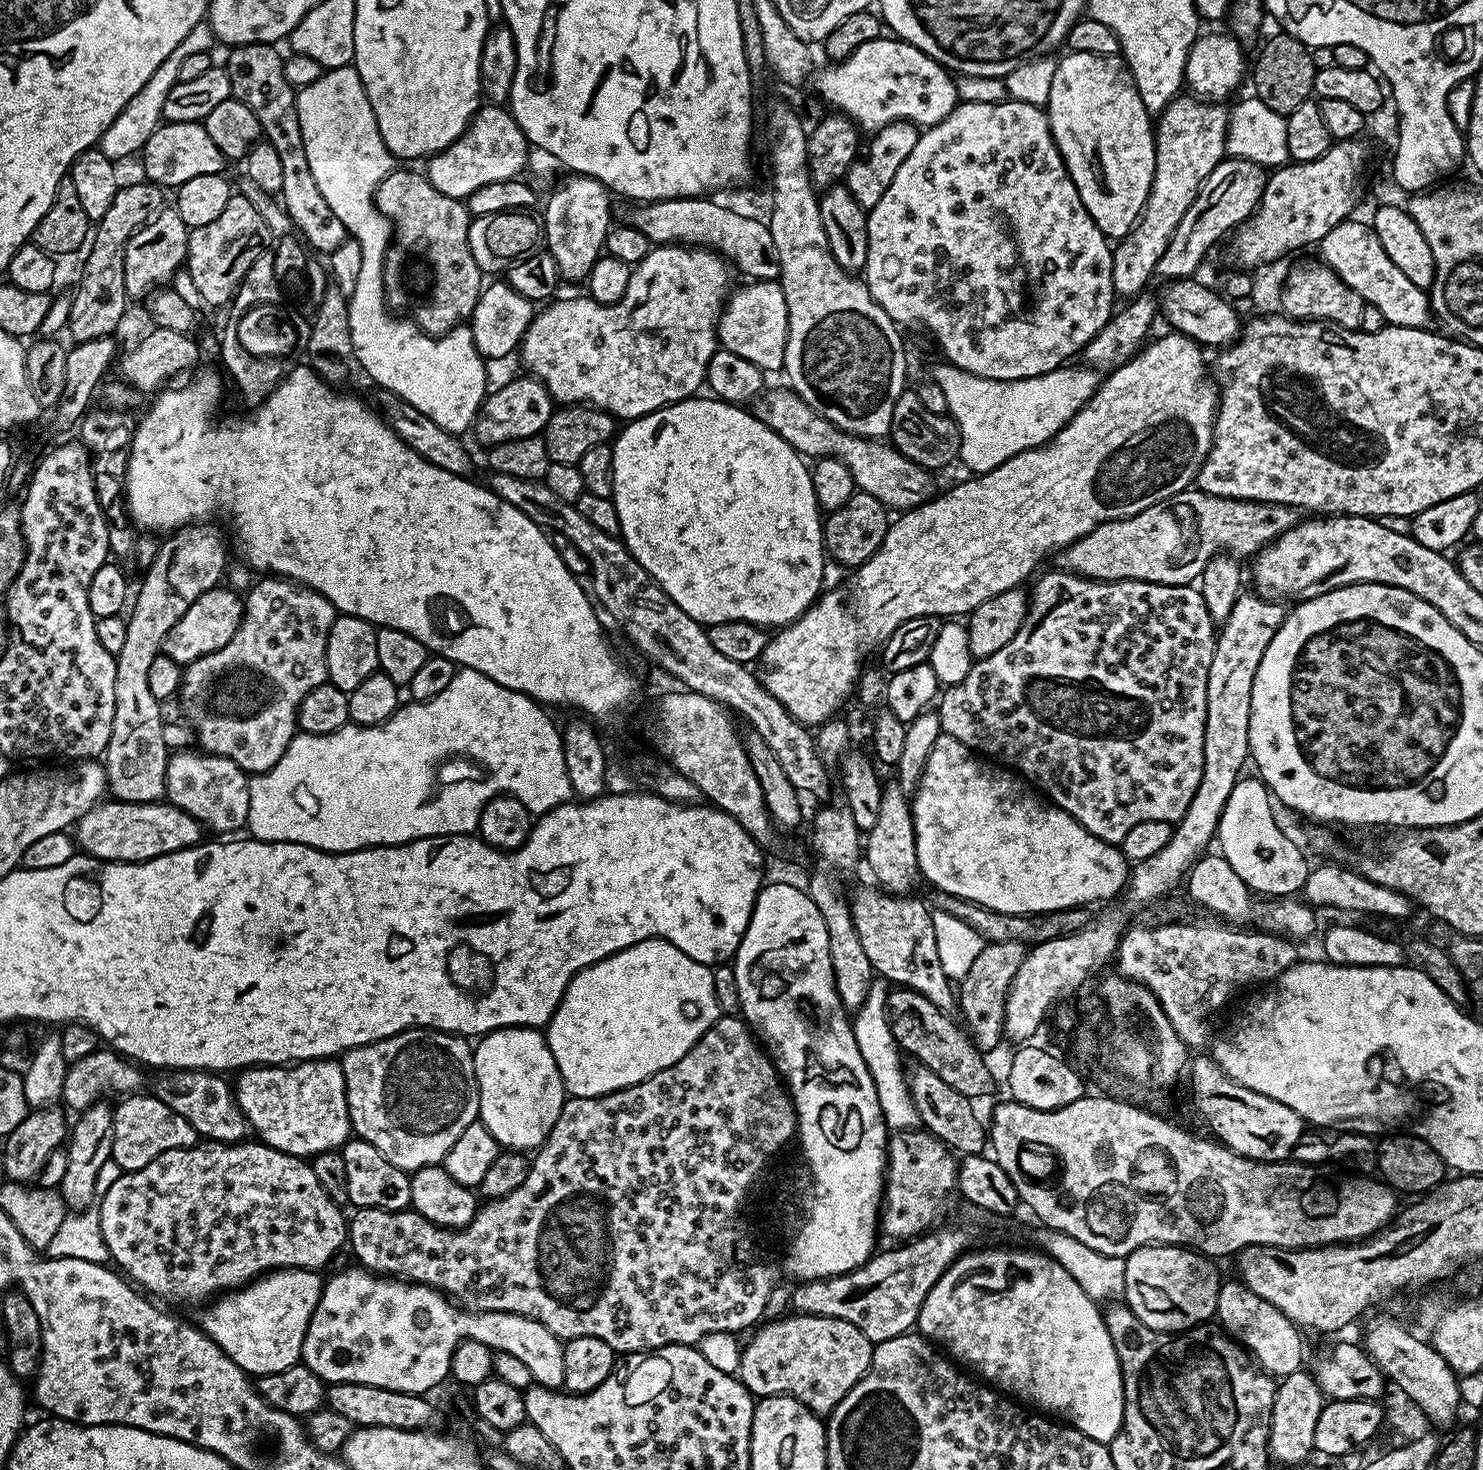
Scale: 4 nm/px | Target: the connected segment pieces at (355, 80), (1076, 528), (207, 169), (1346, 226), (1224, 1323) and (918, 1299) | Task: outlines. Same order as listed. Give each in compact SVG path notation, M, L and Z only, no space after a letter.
M354 66L324 70L316 81L297 91L296 105L306 162L310 162L314 182L318 182L318 191L322 193L322 198L326 198L330 210L338 214L349 237L356 240L358 246L362 246L362 266L358 273L358 283L354 286L354 294L348 297L350 338L354 342L356 360L365 373L368 371L369 378L380 384L376 386L410 402L414 410L422 410L422 414L442 426L442 430L464 434L467 428L469 431L475 425L476 416L480 413L480 406L484 403L486 389L489 387L488 372L484 369L486 361L474 346L471 327L451 328L446 336L429 336L411 318L401 318L393 314L388 307L384 296L384 254L392 242L392 223L377 210L375 199L376 188L394 170L394 157L386 142L382 142L374 110L370 110L370 98L366 98L366 90L362 86L362 78L358 78L358 70Z
M1175 330L1165 331L1165 336L1160 336L1156 341L1145 343L1143 347L1131 359L1119 365L1115 370L1109 371L1103 377L1102 383L1097 388L1095 395L1088 400L1078 414L1060 431L1056 436L1048 441L1046 446L1031 448L998 466L989 472L981 472L973 475L970 480L961 484L949 487L941 491L924 504L916 508L909 508L901 511L900 516L891 521L888 526L888 533L882 542L882 546L874 555L861 564L859 568L851 573L852 581L845 588L832 588L821 591L820 597L808 607L792 624L785 624L769 639L766 650L758 664L758 675L764 689L774 698L786 706L786 710L805 726L819 726L825 721L833 719L836 712L848 700L848 695L852 696L857 687L857 680L862 673L864 659L872 651L879 649L902 626L902 622L910 622L910 618L922 618L923 616L938 616L941 618L964 618L972 613L986 598L994 598L994 594L1002 594L1011 588L1019 588L1025 582L1024 579L1047 558L1048 555L1059 553L1065 548L1069 548L1078 538L1090 534L1102 522L1111 520L1121 520L1127 516L1138 514L1146 510L1146 506L1154 506L1174 494L1191 489L1196 475L1206 462L1206 458L1212 449L1212 442L1216 435L1216 409L1218 407L1218 388L1210 379L1210 368L1204 365L1205 349L1189 336Z
M200 122L161 123L154 134L150 134L142 153L142 161L147 179L168 190L175 190L182 182L190 182L190 178L199 178L201 174L221 174L226 167L223 154L218 146L214 146L210 134L206 134Z
M1349 218L1342 221L1326 238L1320 241L1318 251L1319 259L1328 267L1332 268L1364 299L1365 304L1382 310L1382 318L1385 325L1406 326L1407 328L1428 328L1431 325L1432 312L1434 316L1434 305L1429 293L1423 288L1414 286L1394 262L1390 262L1386 250L1382 250L1382 242L1378 242L1378 234L1364 221L1357 218Z
M1225 1279L1218 1290L1215 1319L1219 1327L1252 1357L1261 1372L1267 1372L1273 1378L1283 1378L1301 1371L1303 1364L1300 1363L1304 1360L1301 1329L1286 1318L1282 1310L1270 1306L1264 1298L1258 1298L1258 1294L1251 1292L1239 1279L1231 1279Z
M976 1226L968 1227L972 1228L937 1227L899 1246L892 1246L889 1252L877 1251L871 1260L867 1260L861 1268L855 1268L853 1272L831 1276L825 1280L806 1280L797 1283L795 1285L797 1288L792 1292L791 1311L801 1316L825 1316L850 1322L850 1326L858 1326L858 1330L866 1334L866 1338L873 1346L886 1342L890 1338L903 1336L905 1332L916 1328L916 1319L922 1310L922 1302L926 1302L926 1294L934 1290L934 1282L938 1282L938 1278L946 1274L946 1270L959 1256L973 1251L981 1243L981 1229Z

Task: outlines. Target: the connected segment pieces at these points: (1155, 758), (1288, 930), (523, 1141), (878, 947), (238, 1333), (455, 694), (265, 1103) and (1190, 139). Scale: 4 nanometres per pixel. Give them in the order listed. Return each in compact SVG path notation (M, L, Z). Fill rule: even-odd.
M1055 570L1048 572L1036 584L1036 593L1031 593L1028 602L1028 613L1014 638L1002 646L1002 650L994 650L994 654L979 657L973 663L970 674L962 678L962 682L953 684L943 689L942 695L938 700L938 711L940 714L940 726L945 736L958 738L968 748L977 754L983 754L1001 765L1015 770L1025 780L1031 782L1051 803L1061 808L1064 812L1069 812L1080 825L1090 834L1094 834L1100 840L1108 844L1117 846L1123 845L1123 840L1135 830L1139 824L1168 824L1175 825L1186 814L1190 802L1194 802L1194 794L1198 794L1198 782L1202 782L1202 770L1204 769L1204 723L1206 722L1206 678L1210 678L1210 662L1214 658L1216 649L1216 637L1218 635L1217 625L1213 624L1210 618L1210 610L1206 608L1206 602L1202 598L1199 587L1189 586L1186 584L1155 584L1154 582L1142 582L1141 580L1090 580L1086 576L1077 576L1076 573L1067 570Z
M1205 854L1196 861L1186 877L1187 888L1189 896L1196 903L1218 915L1215 917L1223 918L1228 922L1253 920L1256 923L1253 925L1289 938L1308 936L1316 928L1315 914L1317 913L1299 899L1272 898L1267 902L1260 902L1264 904L1256 904L1257 897L1252 889L1246 886L1246 882L1242 882L1242 878L1238 878L1238 874L1234 874L1234 866L1230 866L1230 862L1226 862L1226 858L1219 854ZM1220 916L1225 916L1225 918Z
M499 1028L475 1041L474 1059L480 1107L479 1123L484 1124L490 1134L494 1134L501 1149L525 1154L539 1149L550 1130L554 1130L554 1122L558 1122L558 1114L562 1114L566 1099L562 1074L558 1070L558 1062L554 1062L554 1054L550 1054L547 1035L539 1028Z
M876 886L871 887L853 891L850 903L854 926L862 941L862 950L866 950L866 958L870 958L873 973L877 977L885 976L880 978L889 985L922 994L927 1000L934 1002L938 1010L955 1013L958 996L954 991L953 981L948 979L948 975L942 970L942 961L938 959L936 922L929 905L915 900L915 895L912 894L893 894Z
M277 1268L265 1272L244 1287L215 1297L203 1309L198 1327L249 1377L290 1370L290 1366L301 1363L302 1342L324 1289L325 1277L320 1275L310 1268Z
M460 668L454 682L442 690L433 700L408 702L397 710L384 724L362 726L349 723L330 734L310 734L300 732L286 746L286 754L278 758L278 762L270 770L255 773L249 779L250 814L247 831L255 839L270 842L290 842L305 844L323 852L357 852L363 848L383 848L389 844L410 844L414 840L431 836L467 836L475 833L480 826L480 815L488 802L495 796L512 796L520 800L534 814L543 814L554 810L559 804L567 804L573 799L570 778L566 772L564 757L564 737L561 729L544 712L537 701L528 697L525 692L515 692L498 682L494 682L486 674L473 668Z
M339 1059L302 1060L287 1066L270 1064L245 1068L235 1077L236 1105L248 1119L248 1127L258 1135L259 1143L269 1144L274 1150L282 1150L291 1156L311 1158L323 1152L343 1149L353 1135L350 1110L346 1102L346 1078L342 1074Z
M1181 94L1175 100L1171 100L1159 113L1154 124L1156 133L1156 165L1154 166L1154 178L1150 186L1150 194L1146 206L1136 219L1136 225L1113 247L1112 250L1112 281L1117 297L1133 298L1143 293L1149 286L1148 279L1156 276L1158 260L1166 251L1174 230L1178 228L1178 222L1189 209L1195 198L1196 192L1209 178L1211 171L1225 159L1228 151L1228 117L1229 109L1220 102L1205 102L1192 94Z

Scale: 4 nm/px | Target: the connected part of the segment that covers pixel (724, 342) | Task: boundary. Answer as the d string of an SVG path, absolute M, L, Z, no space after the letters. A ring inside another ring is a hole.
M774 280L748 282L745 288L735 292L736 289L727 297L716 326L719 347L746 358L746 362L754 362L765 374L779 373L784 367L788 337L786 294L782 294L779 283Z

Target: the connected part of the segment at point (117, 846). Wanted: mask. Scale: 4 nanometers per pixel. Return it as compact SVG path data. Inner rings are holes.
M109 799L107 802L95 804L89 812L82 814L82 818L76 821L76 844L85 856L93 856L99 860L113 860L123 864L137 864L150 858L158 858L162 854L177 852L183 848L193 848L205 839L206 829L199 820L186 814L181 808L176 808L167 802L154 804L128 804L125 800Z

